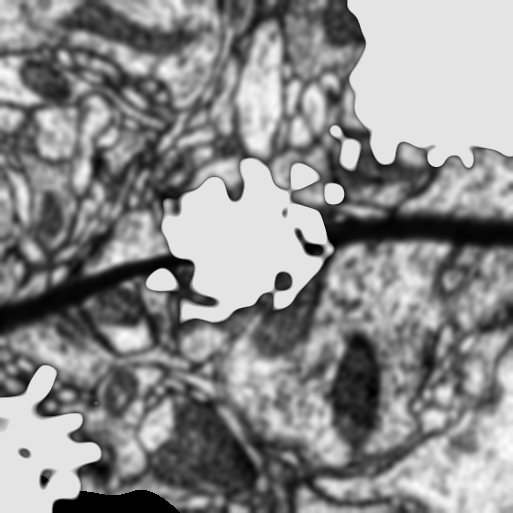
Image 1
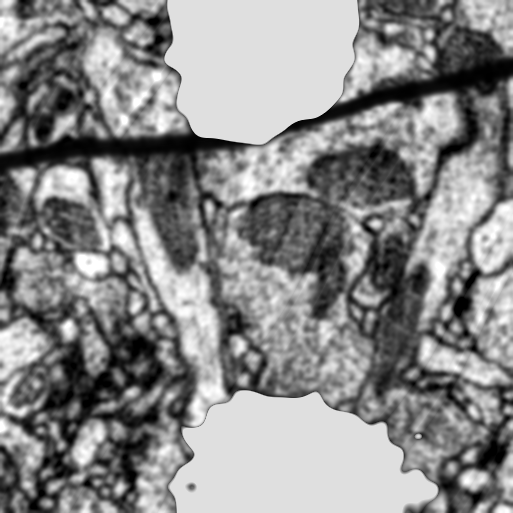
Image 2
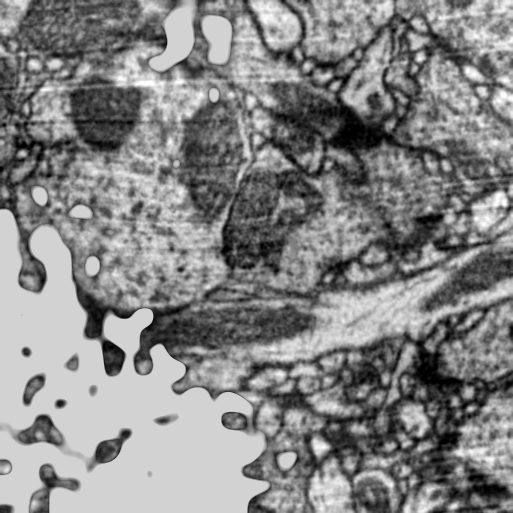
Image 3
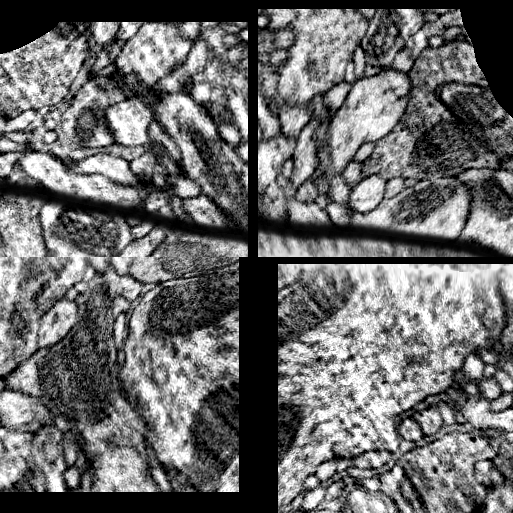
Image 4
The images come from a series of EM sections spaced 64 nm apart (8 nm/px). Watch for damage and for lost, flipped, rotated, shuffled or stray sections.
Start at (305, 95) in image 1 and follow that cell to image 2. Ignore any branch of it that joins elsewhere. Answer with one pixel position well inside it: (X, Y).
(95, 265)

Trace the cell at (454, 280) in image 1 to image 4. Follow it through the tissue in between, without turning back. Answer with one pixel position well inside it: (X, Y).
(411, 429)

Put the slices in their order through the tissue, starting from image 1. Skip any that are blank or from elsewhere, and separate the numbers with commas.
1, 4, 3, 2

